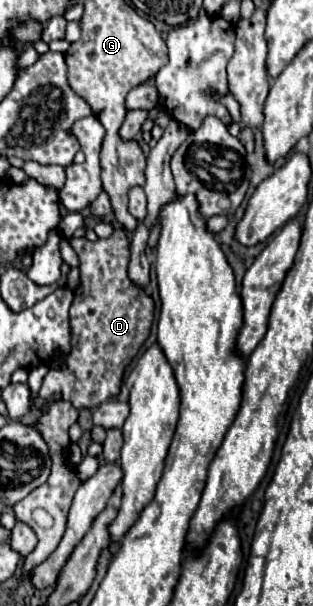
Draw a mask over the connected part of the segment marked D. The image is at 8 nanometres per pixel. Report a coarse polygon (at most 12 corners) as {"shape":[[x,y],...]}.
{"shape":[[70,239],[72,351],[40,399],[92,409],[120,393],[154,301],[130,241]]}

